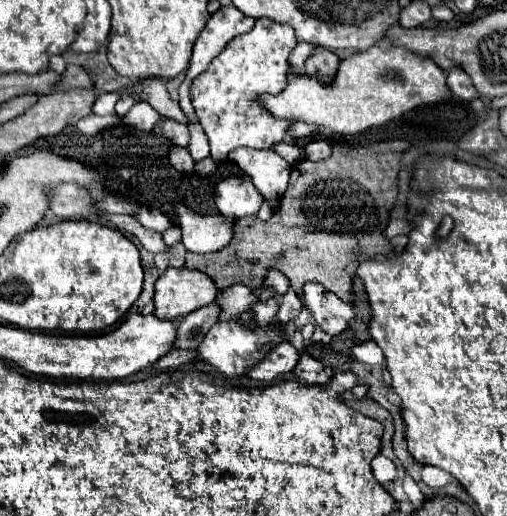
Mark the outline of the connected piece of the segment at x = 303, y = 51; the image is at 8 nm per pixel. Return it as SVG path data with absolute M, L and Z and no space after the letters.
M299 43L297 49L291 53L291 65L297 69L297 71L303 71L303 65L305 61L315 53L315 47L309 45L309 43Z

